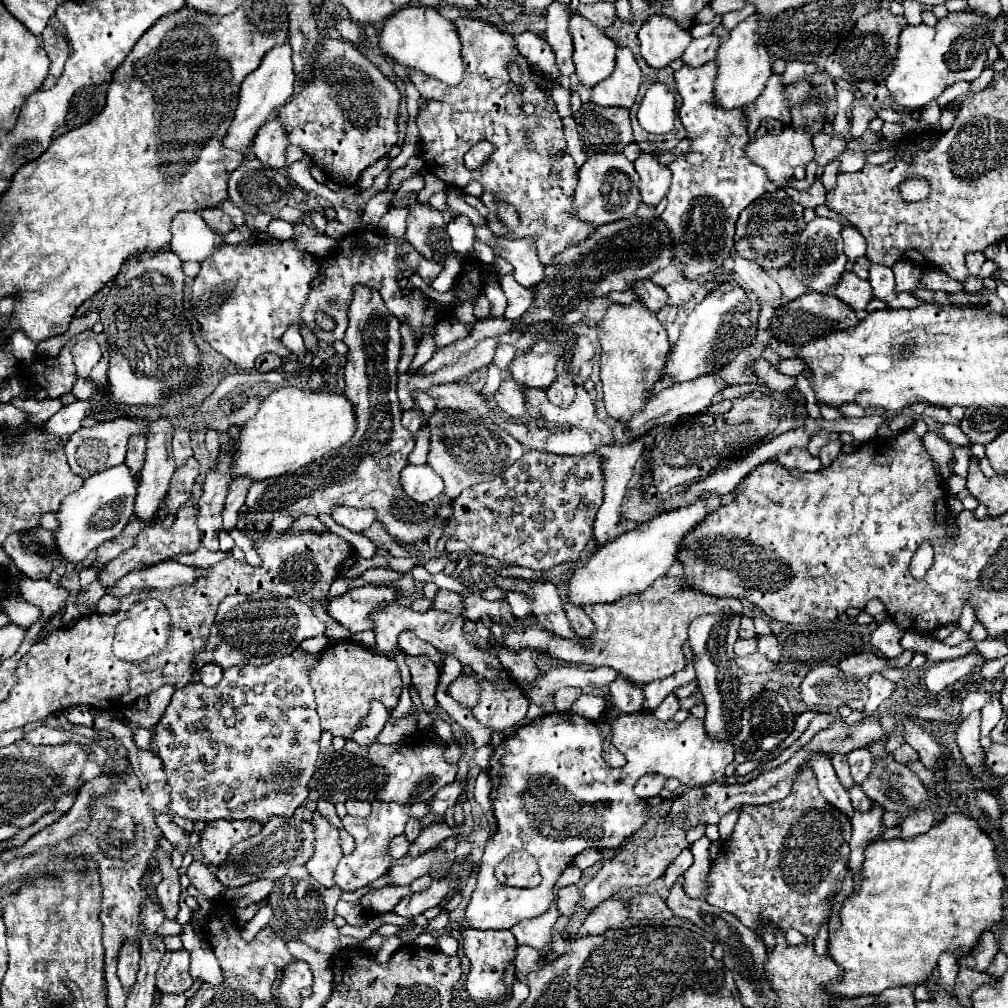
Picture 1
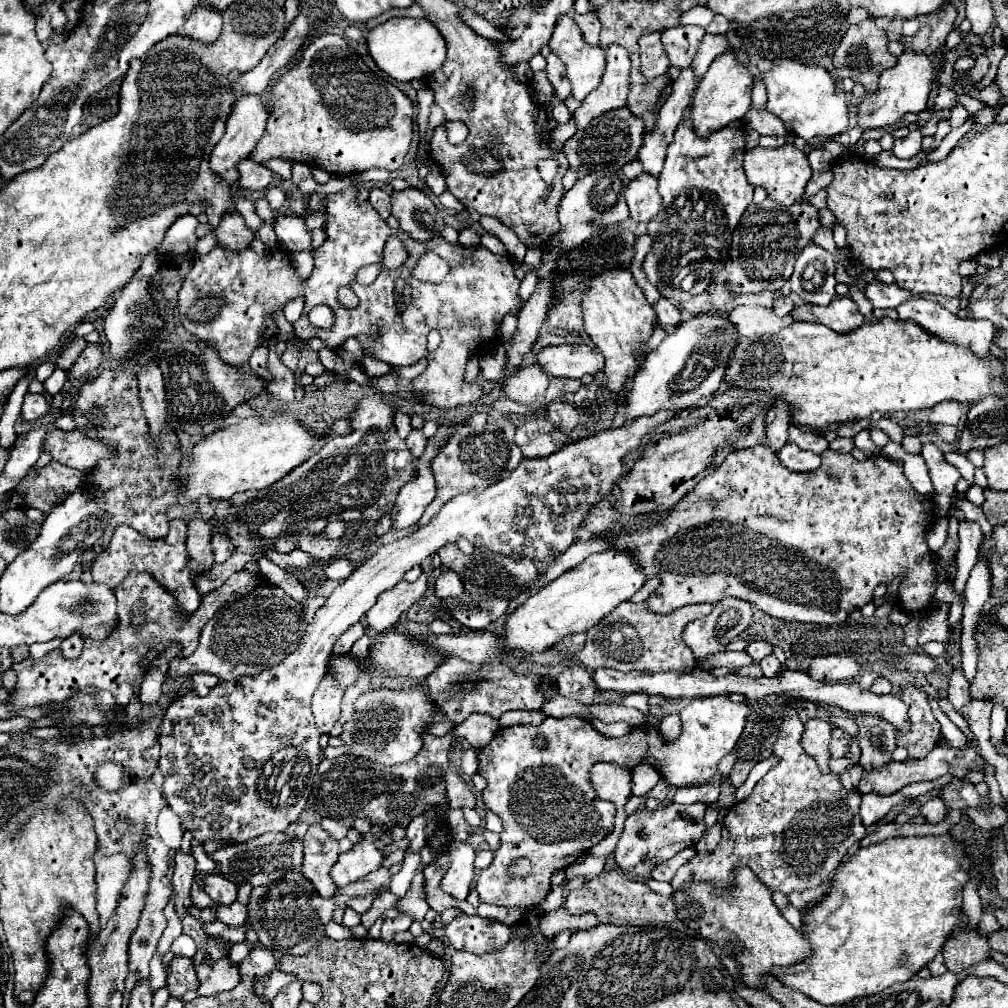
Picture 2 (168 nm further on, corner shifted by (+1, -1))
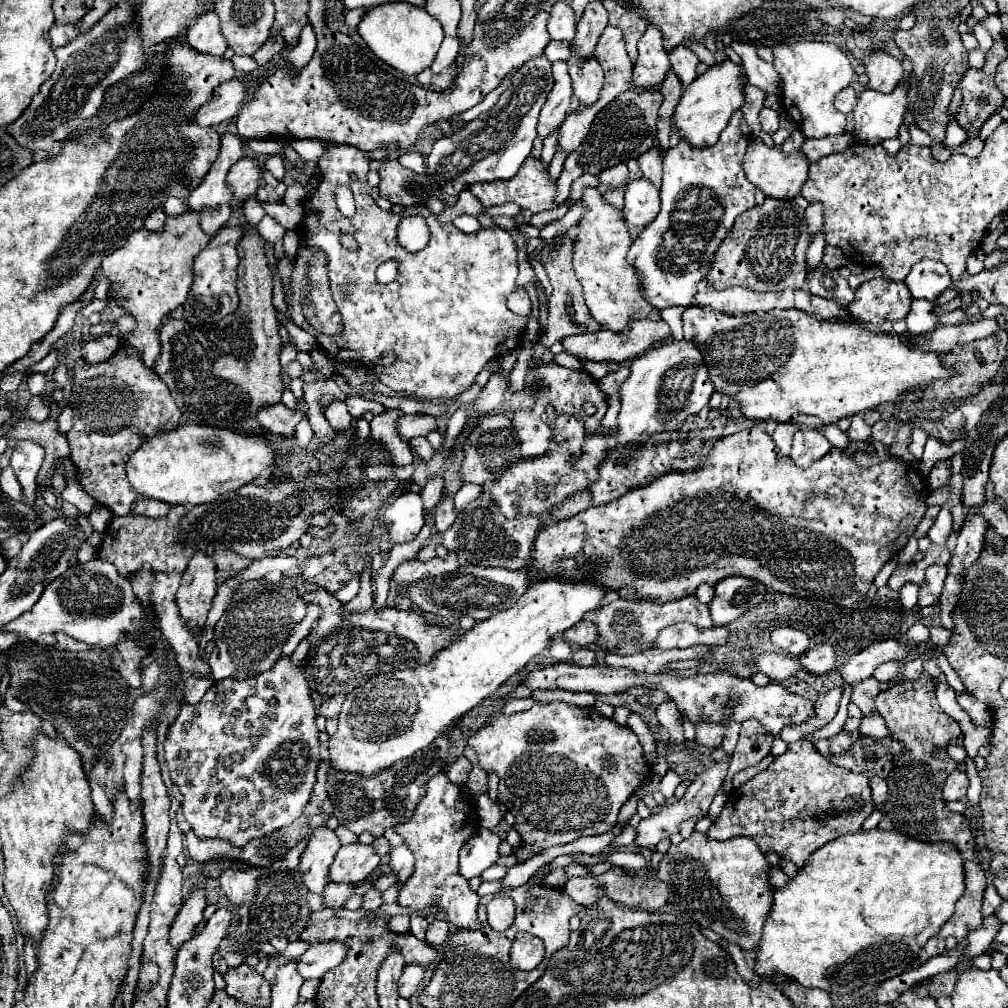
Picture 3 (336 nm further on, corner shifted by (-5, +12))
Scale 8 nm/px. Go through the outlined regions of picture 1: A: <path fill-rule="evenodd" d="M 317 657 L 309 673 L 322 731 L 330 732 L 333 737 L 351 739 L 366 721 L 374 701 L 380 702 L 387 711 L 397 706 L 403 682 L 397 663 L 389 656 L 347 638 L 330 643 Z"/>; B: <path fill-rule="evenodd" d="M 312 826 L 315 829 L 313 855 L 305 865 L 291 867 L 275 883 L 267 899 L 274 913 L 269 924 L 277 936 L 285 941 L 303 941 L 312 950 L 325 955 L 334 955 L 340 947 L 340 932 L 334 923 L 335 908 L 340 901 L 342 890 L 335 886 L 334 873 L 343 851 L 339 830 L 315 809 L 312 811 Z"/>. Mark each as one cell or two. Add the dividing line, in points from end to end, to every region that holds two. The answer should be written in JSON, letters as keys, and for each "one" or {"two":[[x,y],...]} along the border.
{"A":"one","B":{"two":[[304,865],[308,873],[320,884],[326,887],[334,886]]}}

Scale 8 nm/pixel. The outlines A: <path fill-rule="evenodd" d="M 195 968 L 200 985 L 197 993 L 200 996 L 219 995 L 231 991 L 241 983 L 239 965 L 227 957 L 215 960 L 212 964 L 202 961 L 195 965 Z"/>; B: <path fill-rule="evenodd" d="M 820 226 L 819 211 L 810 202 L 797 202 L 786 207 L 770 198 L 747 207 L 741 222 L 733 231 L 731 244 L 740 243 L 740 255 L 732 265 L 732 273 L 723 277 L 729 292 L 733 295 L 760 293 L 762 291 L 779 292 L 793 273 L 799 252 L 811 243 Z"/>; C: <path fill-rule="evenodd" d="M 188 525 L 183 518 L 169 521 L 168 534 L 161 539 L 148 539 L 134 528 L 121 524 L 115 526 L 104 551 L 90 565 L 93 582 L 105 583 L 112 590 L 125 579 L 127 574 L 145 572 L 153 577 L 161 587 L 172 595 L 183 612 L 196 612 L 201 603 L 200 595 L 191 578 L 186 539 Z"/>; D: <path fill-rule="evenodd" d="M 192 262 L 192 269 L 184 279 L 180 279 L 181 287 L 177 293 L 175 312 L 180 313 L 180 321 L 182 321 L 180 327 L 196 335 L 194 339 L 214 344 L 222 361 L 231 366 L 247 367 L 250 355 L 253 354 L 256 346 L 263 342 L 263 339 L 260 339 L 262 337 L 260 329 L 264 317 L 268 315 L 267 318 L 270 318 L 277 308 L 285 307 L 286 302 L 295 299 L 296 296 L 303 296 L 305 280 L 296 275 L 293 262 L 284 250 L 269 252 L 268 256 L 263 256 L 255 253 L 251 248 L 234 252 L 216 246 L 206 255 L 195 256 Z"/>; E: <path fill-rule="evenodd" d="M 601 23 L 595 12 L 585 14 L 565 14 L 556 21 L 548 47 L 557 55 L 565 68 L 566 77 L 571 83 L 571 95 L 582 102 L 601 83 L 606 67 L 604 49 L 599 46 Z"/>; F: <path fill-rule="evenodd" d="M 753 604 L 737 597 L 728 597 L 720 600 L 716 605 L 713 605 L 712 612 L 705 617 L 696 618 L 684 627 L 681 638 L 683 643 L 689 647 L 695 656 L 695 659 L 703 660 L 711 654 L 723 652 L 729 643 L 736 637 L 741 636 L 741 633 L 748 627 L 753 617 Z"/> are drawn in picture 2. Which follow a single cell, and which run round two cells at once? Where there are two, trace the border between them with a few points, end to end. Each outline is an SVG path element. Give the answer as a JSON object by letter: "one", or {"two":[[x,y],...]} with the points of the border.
{"A":"one","B":"one","C":"one","D":"one","E":{"two":[[572,14],[571,19],[579,28],[581,36],[590,44],[598,46]]},"F":"one"}

